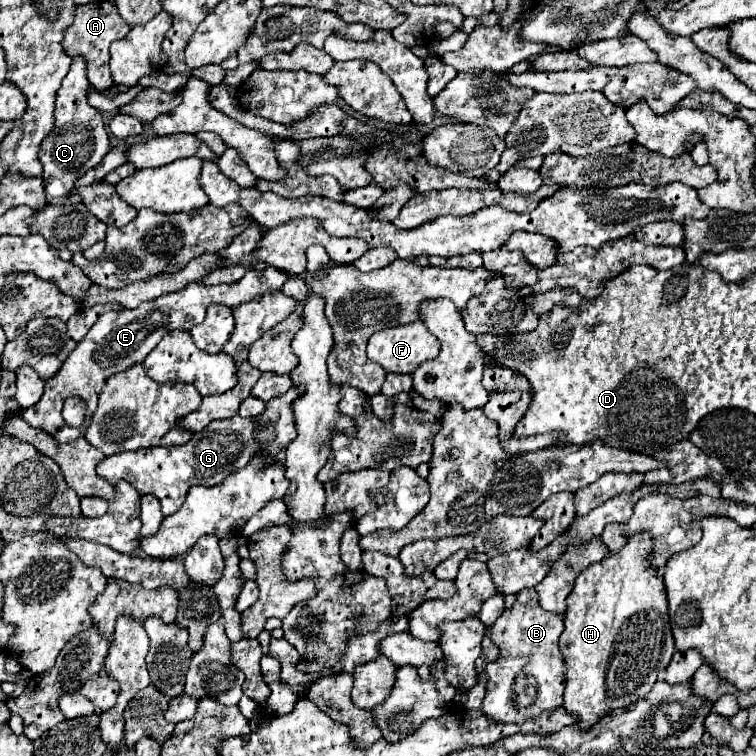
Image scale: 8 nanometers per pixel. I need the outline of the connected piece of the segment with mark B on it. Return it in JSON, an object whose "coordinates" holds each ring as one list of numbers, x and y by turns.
{"coordinates":[[523,590,517,596,517,602,511,610,505,610,493,624,491,624,491,640,499,646,499,658,485,666,487,672,487,692,483,698,483,714,495,722,503,724,523,724,527,718,537,718,545,710,555,710,563,702,565,678,563,678,563,656,559,652,557,640,563,632,563,614,545,612,537,602,535,590]]}

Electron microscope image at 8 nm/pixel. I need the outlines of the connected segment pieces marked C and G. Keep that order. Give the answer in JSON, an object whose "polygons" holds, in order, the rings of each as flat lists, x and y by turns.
{"polygons":[[[75,56,69,74,63,78,61,88,57,90,55,126,47,134,47,138,43,138,41,142,39,160,43,164,43,182,45,182,47,204,65,204,65,200,71,196,75,180,89,168,97,166,101,158,111,150,101,112,95,110,87,102,87,92,91,84,87,82,85,72,87,68,85,68,83,56]],[[235,416,229,420,215,420,201,432,195,432,183,446,141,448,137,452,123,452,103,458,97,464,97,474,107,478,111,484,127,480,137,488,139,494,153,494,161,500,161,512,169,516,181,508,191,486,215,486,223,482,231,472,247,466,259,450,255,430,257,424,253,418]]]}

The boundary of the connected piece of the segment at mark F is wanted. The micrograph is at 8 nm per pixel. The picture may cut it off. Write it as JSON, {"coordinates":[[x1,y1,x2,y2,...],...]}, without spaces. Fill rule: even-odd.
{"coordinates":[[419,320,415,324,405,324,405,326,397,326,397,328,375,332,369,338,369,344,367,344,367,358,371,362,383,366,387,372,413,374,419,368,419,364,435,358,435,354,439,354,439,350,441,350,439,340,435,340,435,336]]}

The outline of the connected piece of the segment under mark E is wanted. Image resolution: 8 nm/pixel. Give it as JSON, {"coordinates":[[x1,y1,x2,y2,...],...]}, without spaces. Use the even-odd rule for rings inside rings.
{"coordinates":[[271,266,265,270,249,270,241,280,233,284,219,284,219,286,203,286,199,282,191,282,191,286,185,286,183,290,177,290,175,294,165,294,163,298,155,298,155,302,143,302,143,306,137,306,133,310,111,310,105,312,95,326,87,332,87,336,77,344,75,352,69,354,69,358,63,362,63,368,53,376,49,382,45,382,45,392,41,400,27,408,21,410,21,418,31,426,39,428,47,434,51,434,59,444,75,442,79,436,85,434,87,426,91,424,91,416,97,408,97,396,105,384,105,380,121,370,127,370,135,362,143,362,145,356,157,346,157,342,171,330,191,330,193,326,201,324,205,320,205,312,211,304,223,304,223,306,239,306,243,302,249,302,255,296,261,296,265,292,275,292,281,290,283,282,287,282,289,274,279,272],[71,394,83,396,87,400,87,420,81,428,69,428,63,422,61,408,63,400]]}

